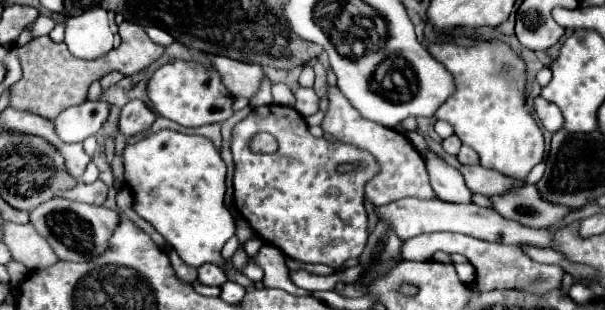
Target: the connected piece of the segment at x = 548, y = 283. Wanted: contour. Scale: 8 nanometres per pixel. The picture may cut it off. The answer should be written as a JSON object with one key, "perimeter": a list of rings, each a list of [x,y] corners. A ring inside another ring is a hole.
{"perimeter":[[[425,234],[425,236],[417,236],[413,240],[407,240],[401,248],[401,254],[405,260],[429,260],[433,258],[436,251],[443,251],[448,254],[463,254],[477,272],[477,284],[481,292],[489,292],[489,290],[503,290],[503,288],[517,288],[523,292],[533,292],[533,294],[541,294],[541,292],[549,292],[561,286],[561,278],[563,278],[563,268],[561,266],[551,266],[551,264],[539,264],[533,262],[521,248],[517,246],[503,246],[503,244],[493,244],[493,242],[485,242],[485,240],[477,240],[473,236],[465,236],[465,234]]]}

